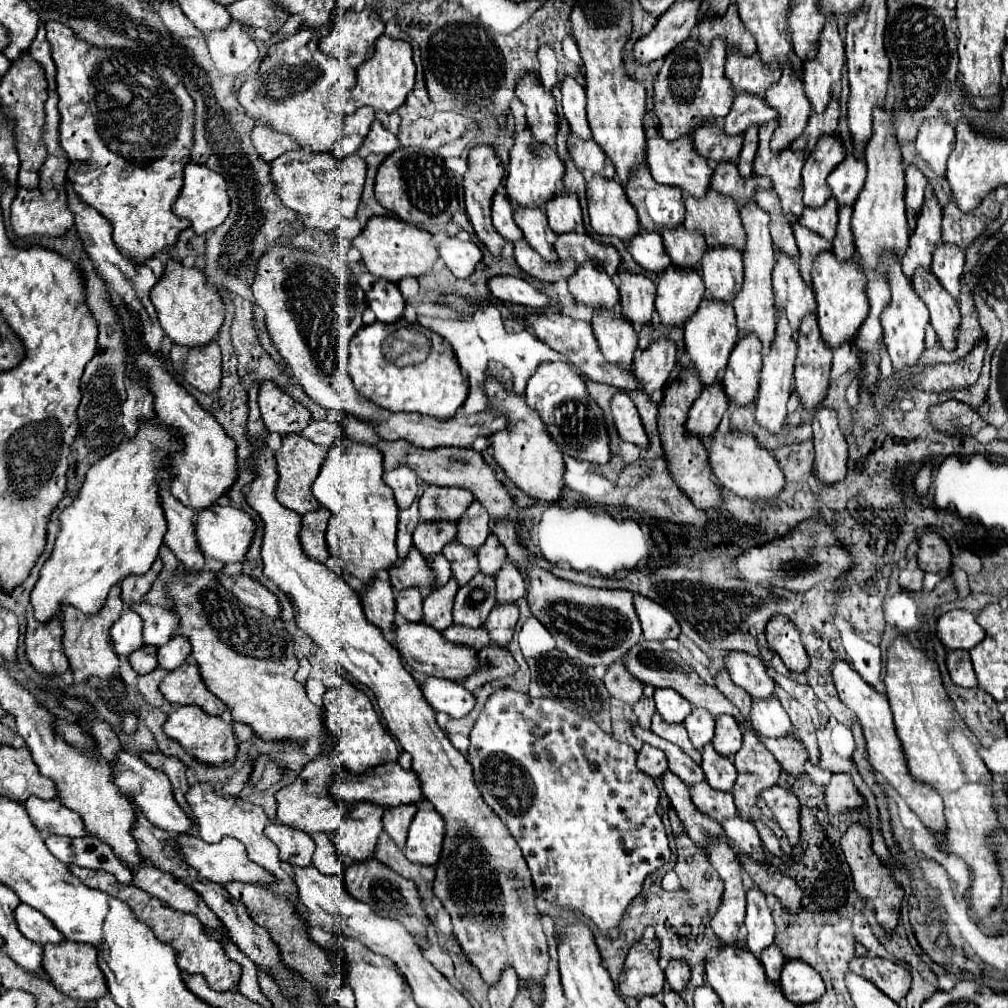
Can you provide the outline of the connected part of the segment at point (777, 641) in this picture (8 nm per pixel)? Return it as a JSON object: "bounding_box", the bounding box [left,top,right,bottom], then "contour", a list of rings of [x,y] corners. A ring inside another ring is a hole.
{"bounding_box":[766,614,810,672],"contour":[[[778,614],[770,618],[766,626],[766,640],[770,650],[774,650],[792,672],[804,672],[808,668],[810,662],[800,640],[800,632],[788,616]]]}

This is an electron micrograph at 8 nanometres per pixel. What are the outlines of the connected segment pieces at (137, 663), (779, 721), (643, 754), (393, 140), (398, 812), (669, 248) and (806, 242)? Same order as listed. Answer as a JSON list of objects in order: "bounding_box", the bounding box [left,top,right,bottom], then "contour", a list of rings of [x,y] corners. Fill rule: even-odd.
[{"bounding_box":[128,644,158,674],"contour":[[[144,644],[144,648],[138,648],[138,652],[134,652],[128,660],[130,660],[130,666],[136,674],[148,674],[152,672],[158,664],[156,664],[156,650],[154,646],[148,646]]]},{"bounding_box":[750,696,794,738],"contour":[[[776,696],[766,702],[754,700],[754,712],[750,716],[750,722],[760,738],[784,738],[794,734],[794,726]]]},{"bounding_box":[638,744,668,778],"contour":[[[644,744],[642,750],[638,752],[638,768],[652,778],[660,778],[662,772],[668,768],[664,752],[650,744]]]},{"bounding_box":[364,120,400,156],"contour":[[[376,120],[372,124],[366,140],[364,140],[364,148],[368,152],[376,152],[376,154],[386,154],[388,156],[388,154],[392,154],[394,150],[400,148],[400,142],[390,130],[382,128],[382,124]]]},{"bounding_box":[384,804,418,848],"contour":[[[406,804],[406,806],[398,806],[398,808],[390,808],[386,810],[386,816],[384,816],[384,832],[394,840],[394,844],[398,848],[404,848],[404,842],[406,842],[406,834],[408,834],[408,826],[416,814],[418,806],[414,804]]]},{"bounding_box":[662,226,708,270],"contour":[[[682,226],[674,228],[674,232],[662,232],[662,240],[672,264],[678,268],[698,270],[700,260],[708,250],[706,244],[702,244],[702,236],[694,236],[694,232],[686,232]]]},{"bounding_box":[792,218,832,284],"contour":[[[792,218],[792,228],[794,228],[794,236],[796,236],[796,244],[800,248],[800,274],[804,278],[806,284],[810,282],[810,270],[812,270],[812,262],[820,252],[832,250],[832,242],[822,240],[822,236],[814,236],[812,232],[806,232],[806,228],[802,228],[800,224],[796,224],[798,220]]]}]

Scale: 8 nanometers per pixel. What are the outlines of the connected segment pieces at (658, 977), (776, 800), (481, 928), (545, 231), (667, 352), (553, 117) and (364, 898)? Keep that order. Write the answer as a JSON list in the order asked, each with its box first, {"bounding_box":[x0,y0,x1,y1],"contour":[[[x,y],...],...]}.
[{"bounding_box":[618,940,664,998],"contour":[[[658,940],[650,944],[636,942],[624,962],[624,972],[618,980],[618,990],[628,998],[642,998],[660,994],[664,988],[664,976],[658,966]]]},{"bounding_box":[760,786,800,846],"contour":[[[774,786],[774,788],[768,788],[766,792],[762,792],[760,800],[764,802],[764,806],[768,806],[772,810],[774,820],[780,824],[788,842],[794,846],[798,842],[798,836],[800,836],[800,822],[798,822],[800,804],[798,804],[798,798],[792,792],[784,790],[780,786]]]},{"bounding_box":[244,442,550,1006],"contour":[[[258,442],[258,450],[264,454],[254,454],[256,478],[250,482],[244,498],[264,522],[260,548],[264,574],[290,596],[298,628],[374,692],[390,734],[412,756],[412,768],[422,780],[422,792],[446,824],[442,854],[436,864],[434,896],[448,910],[462,952],[488,986],[500,980],[502,970],[512,968],[530,992],[530,998],[542,1006],[546,994],[544,978],[550,962],[548,940],[534,904],[536,892],[530,870],[514,836],[480,796],[472,778],[472,766],[436,724],[436,712],[426,704],[420,686],[404,668],[398,650],[378,626],[366,620],[358,594],[326,564],[310,560],[304,554],[298,540],[300,516],[286,510],[274,498],[274,484],[278,480],[274,450],[264,442]]]},{"bounding_box":[514,208,558,262],"contour":[[[514,208],[514,222],[524,232],[524,240],[532,250],[536,250],[546,262],[558,260],[558,256],[554,256],[556,236],[540,208]]]},{"bounding_box":[632,340,676,396],"contour":[[[658,340],[650,344],[638,360],[634,360],[632,370],[640,384],[640,390],[646,396],[652,396],[656,390],[664,390],[670,374],[676,364],[676,346],[668,340]]]},{"bounding_box":[518,76,558,144],"contour":[[[526,76],[518,84],[518,98],[526,106],[526,120],[534,144],[548,144],[558,134],[558,112],[552,94],[534,76]]]},{"bounding_box":[344,858,430,938],"contour":[[[368,858],[364,862],[354,862],[344,870],[344,884],[352,898],[368,904],[374,912],[380,912],[384,916],[390,916],[398,920],[412,936],[426,938],[426,930],[430,926],[430,918],[422,908],[422,898],[418,894],[418,888],[412,880],[402,878],[382,862]]]}]

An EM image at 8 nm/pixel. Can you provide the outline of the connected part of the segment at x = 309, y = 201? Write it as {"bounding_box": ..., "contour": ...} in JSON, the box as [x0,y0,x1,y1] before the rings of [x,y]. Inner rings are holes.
{"bounding_box":[270,148,366,232],"contour":[[[300,148],[270,162],[270,180],[274,182],[282,204],[296,214],[302,214],[306,228],[318,228],[322,232],[332,232],[342,220],[356,218],[364,178],[366,162],[358,154],[350,156],[350,160],[334,160],[330,152],[316,154],[310,152],[310,148]]]}

